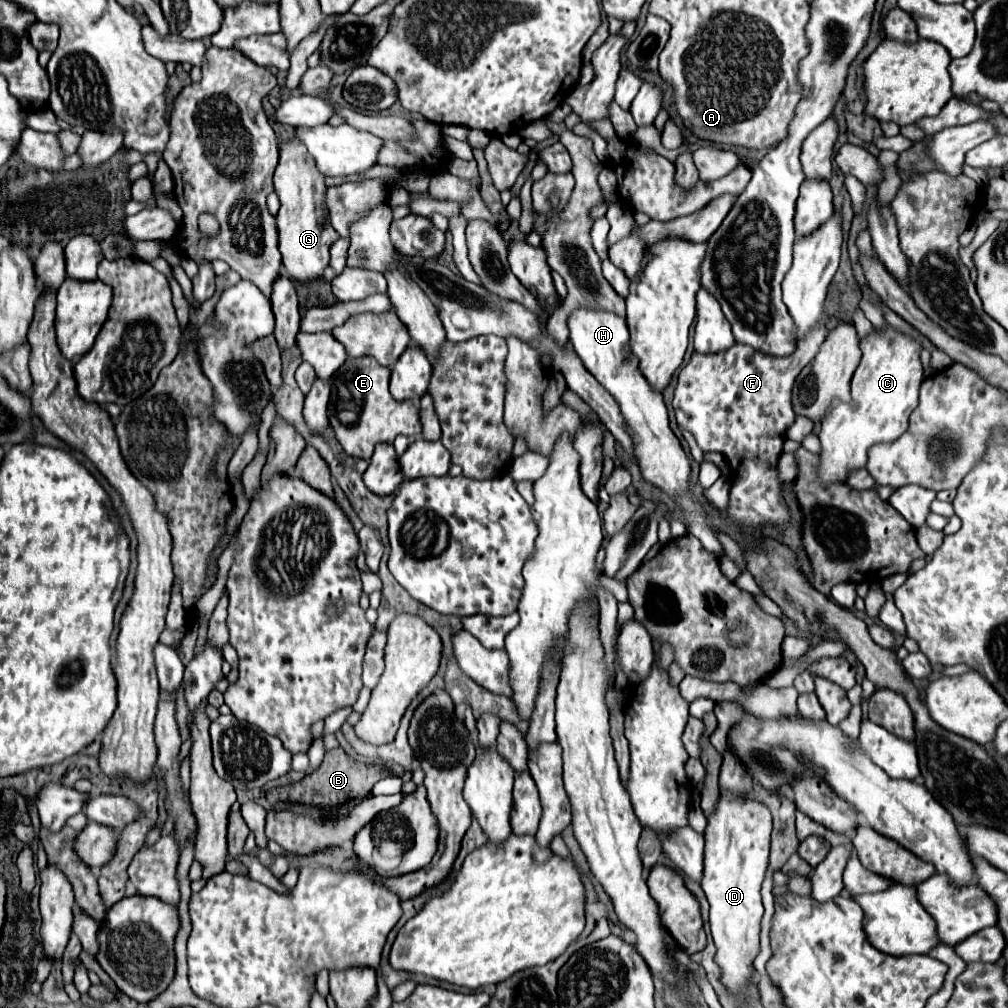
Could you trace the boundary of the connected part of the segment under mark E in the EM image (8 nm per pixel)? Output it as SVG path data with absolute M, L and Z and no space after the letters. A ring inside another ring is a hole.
M373 357L347 359L343 367L329 379L331 399L327 407L329 425L341 443L343 451L351 457L369 459L377 443L393 443L397 435L419 435L421 423L419 413L413 401L395 401L389 393L389 375L387 367L377 365Z

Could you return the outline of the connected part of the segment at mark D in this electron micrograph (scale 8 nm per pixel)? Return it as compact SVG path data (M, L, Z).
M723 791L713 813L707 817L705 827L705 869L701 887L709 899L711 933L717 945L715 961L723 971L723 985L741 995L747 981L753 977L753 959L759 953L761 931L761 883L765 879L769 863L769 835L771 835L771 811L751 799L733 797L731 791Z

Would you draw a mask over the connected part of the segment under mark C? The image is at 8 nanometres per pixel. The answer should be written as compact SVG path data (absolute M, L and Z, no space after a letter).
M891 325L873 329L859 341L861 361L851 379L851 401L839 403L823 419L821 441L821 483L831 485L847 479L847 473L865 467L867 449L875 443L895 441L907 431L909 415L919 403L919 385L923 381L923 365L919 359L921 343Z

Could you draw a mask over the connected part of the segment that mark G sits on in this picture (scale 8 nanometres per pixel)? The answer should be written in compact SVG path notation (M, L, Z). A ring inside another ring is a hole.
M297 137L279 141L279 165L273 175L275 193L281 201L277 213L277 229L281 229L279 251L283 265L291 279L307 281L323 275L329 265L329 249L339 239L339 233L329 223L329 211L325 207L325 175L319 173L305 145Z

